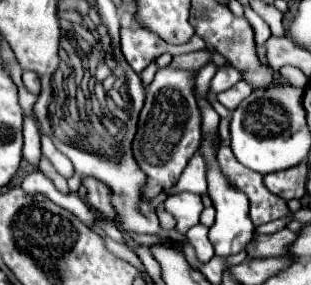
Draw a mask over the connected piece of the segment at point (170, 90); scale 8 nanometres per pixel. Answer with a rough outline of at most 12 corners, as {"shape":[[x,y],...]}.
{"shape":[[197,71],[147,87],[131,149],[163,189],[201,141]]}

